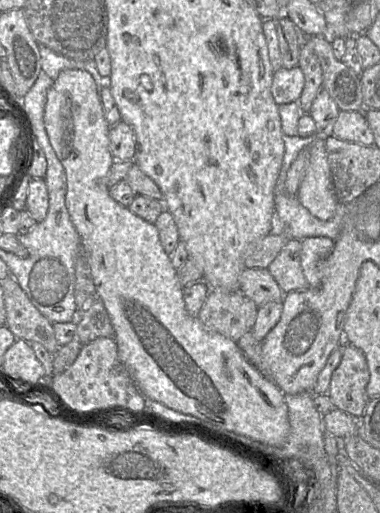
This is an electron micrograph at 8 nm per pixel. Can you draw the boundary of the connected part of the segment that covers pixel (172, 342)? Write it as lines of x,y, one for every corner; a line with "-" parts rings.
85,70
60,72
48,90
43,121
49,142
65,170
65,205
80,236
81,249
87,255
95,288
113,326
119,360
146,399
194,416
232,437
243,435
272,447
281,447
290,429
285,394
246,358
235,341
207,329
198,316
187,312
183,287
160,242
157,227
109,195
107,175
114,158
109,149
110,126
105,119
99,89
100,84

